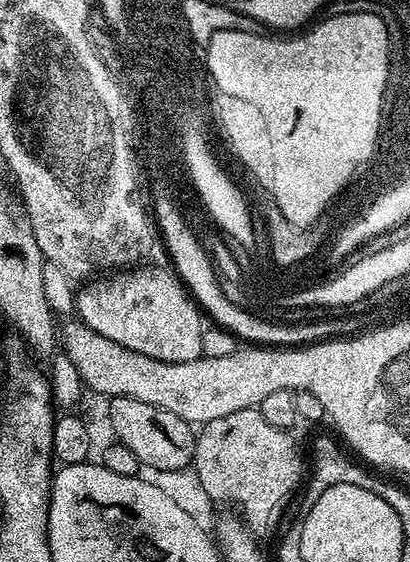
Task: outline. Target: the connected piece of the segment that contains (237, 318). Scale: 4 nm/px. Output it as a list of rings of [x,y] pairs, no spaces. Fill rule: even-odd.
[[[154,202],[153,216],[157,221],[158,231],[163,237],[163,244],[170,256],[173,271],[183,281],[184,288],[193,297],[196,305],[208,317],[212,316],[223,328],[228,328],[235,336],[240,336],[240,341],[254,342],[259,346],[299,346],[312,339],[313,333],[309,330],[284,330],[283,328],[272,328],[265,318],[254,316],[246,312],[246,307],[234,304],[225,296],[219,285],[220,277],[217,275],[216,265],[209,255],[208,249],[195,237],[195,232],[183,221],[183,216],[176,204],[162,204]],[[155,211],[155,212],[154,212]],[[207,312],[208,313],[207,313]]]

